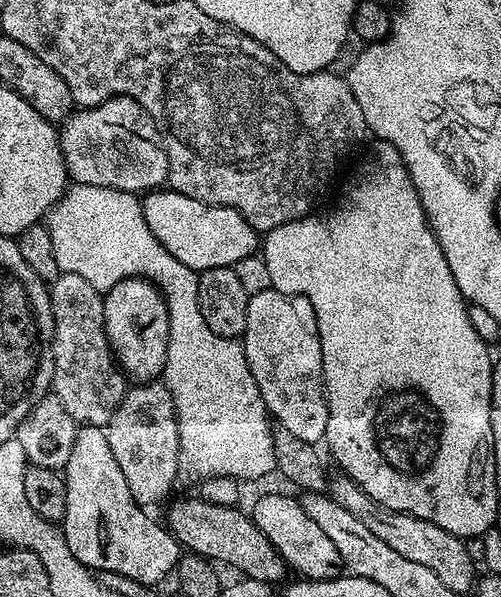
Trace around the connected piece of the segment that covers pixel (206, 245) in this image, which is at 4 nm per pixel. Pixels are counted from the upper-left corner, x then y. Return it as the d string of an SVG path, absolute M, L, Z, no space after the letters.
M153 190L143 197L142 203L150 234L182 266L190 266L197 274L211 268L231 268L242 258L257 255L258 233L238 210L198 202L198 198L186 198L186 194L171 190Z

